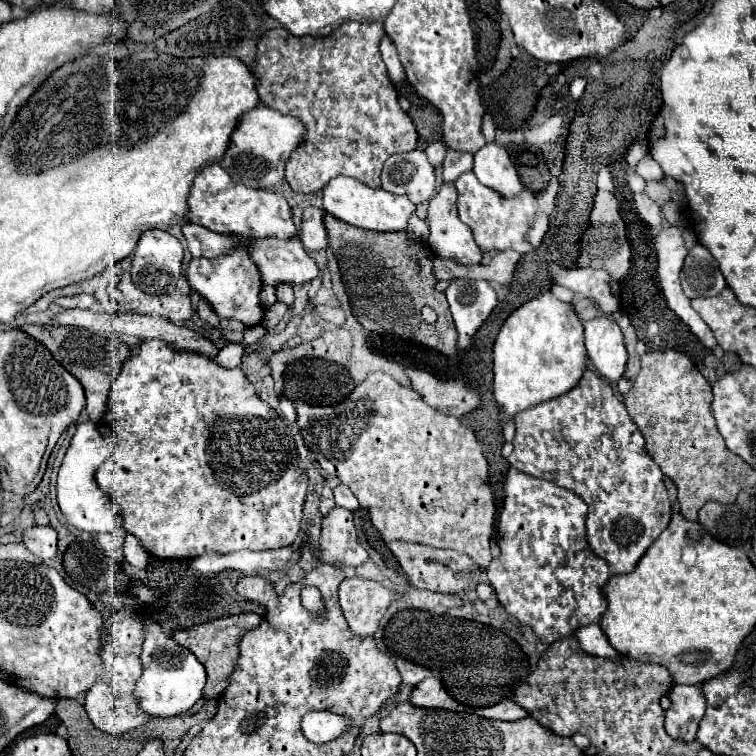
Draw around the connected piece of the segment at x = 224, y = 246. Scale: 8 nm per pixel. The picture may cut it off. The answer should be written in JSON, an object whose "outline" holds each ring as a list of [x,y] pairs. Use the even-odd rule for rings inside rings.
{"outline":[[[184,224],[182,234],[188,240],[188,250],[194,258],[220,256],[224,250],[228,250],[228,246],[234,244],[232,238],[224,238],[222,234],[216,234],[198,224]]]}

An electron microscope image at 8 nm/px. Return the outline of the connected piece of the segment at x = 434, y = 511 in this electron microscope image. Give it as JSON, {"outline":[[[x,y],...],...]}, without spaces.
{"outline":[[[380,372],[370,374],[354,388],[350,398],[338,406],[322,408],[298,402],[296,410],[298,426],[302,426],[306,434],[318,436],[316,440],[324,440],[318,444],[316,462],[356,494],[384,542],[406,540],[434,548],[452,548],[474,558],[480,568],[490,564],[490,536],[496,506],[488,484],[488,462],[474,432],[462,426],[458,418],[438,412],[426,404],[418,392]]]}

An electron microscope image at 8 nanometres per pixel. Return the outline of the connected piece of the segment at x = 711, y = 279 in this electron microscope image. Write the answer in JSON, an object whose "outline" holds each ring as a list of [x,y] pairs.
{"outline":[[[696,244],[688,252],[680,280],[688,298],[716,296],[726,288],[726,280],[718,268],[718,262],[702,244]]]}

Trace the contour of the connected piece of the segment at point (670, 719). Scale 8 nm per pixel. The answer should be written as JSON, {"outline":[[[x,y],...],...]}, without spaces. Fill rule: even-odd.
{"outline":[[[672,686],[666,694],[670,708],[666,710],[666,732],[674,740],[692,742],[704,716],[704,696],[698,686]]]}

